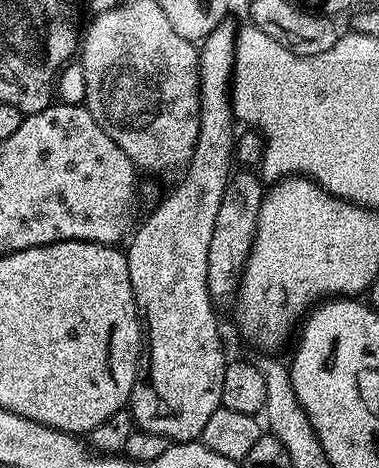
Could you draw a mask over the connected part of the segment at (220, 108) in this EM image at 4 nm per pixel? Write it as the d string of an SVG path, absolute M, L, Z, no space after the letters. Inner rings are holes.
M225 19L199 42L200 126L194 155L188 168L183 170L182 176L175 182L177 185L169 191L168 198L145 221L143 218L139 222L138 228L127 242L128 249L126 248L130 287L134 291L136 314L140 317L142 334L140 370L136 373L136 382L132 388L130 412L136 429L150 431L150 435L162 435L170 443L199 439L210 415L214 415L214 411L222 407L220 400L222 379L226 375L226 358L224 341L220 338L220 325L216 322L217 310L212 296L208 294L206 263L210 235L214 235L214 219L228 186L228 178L234 172L233 149L238 129L232 111L232 72L236 62L237 32L237 26L232 26L231 20Z

